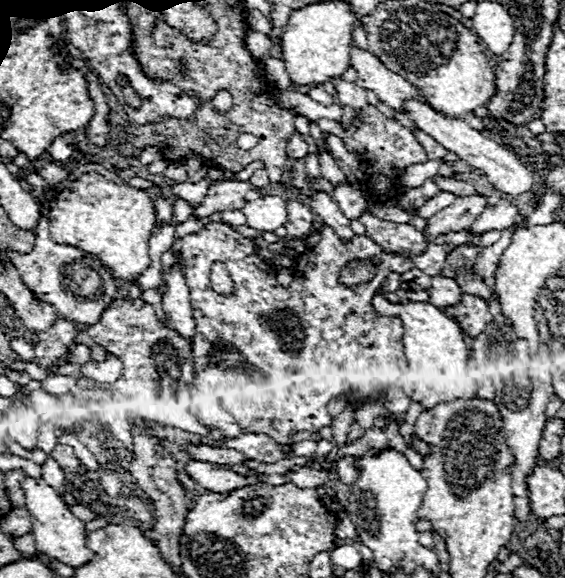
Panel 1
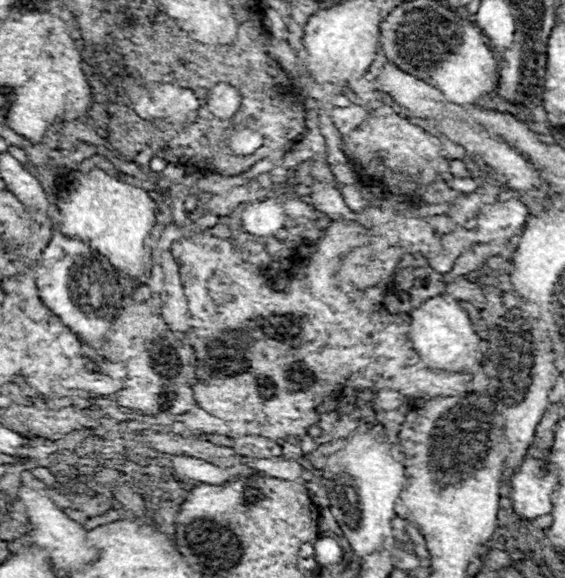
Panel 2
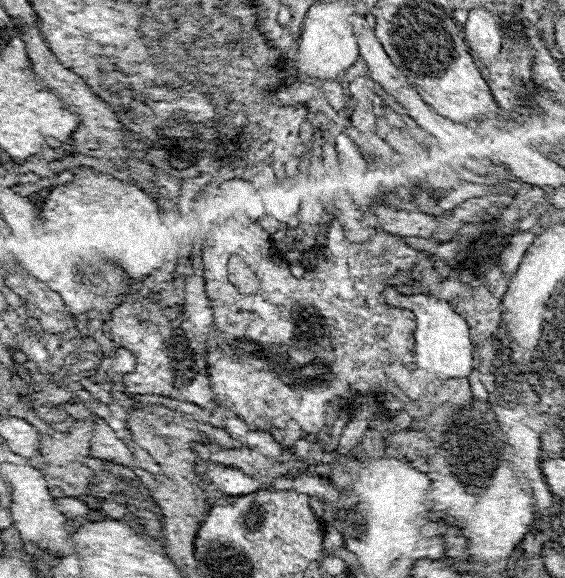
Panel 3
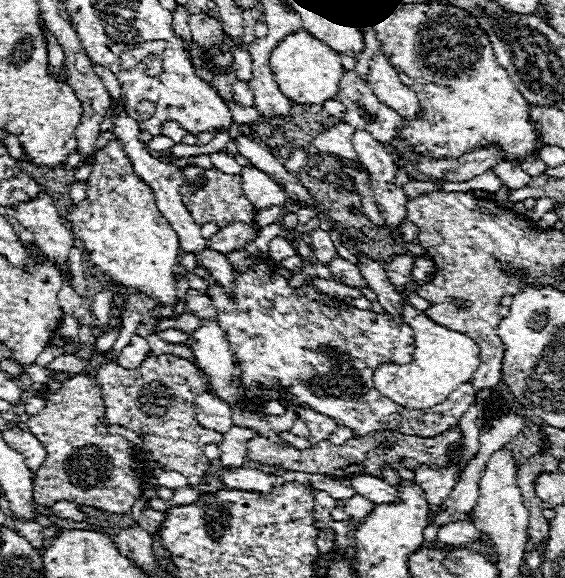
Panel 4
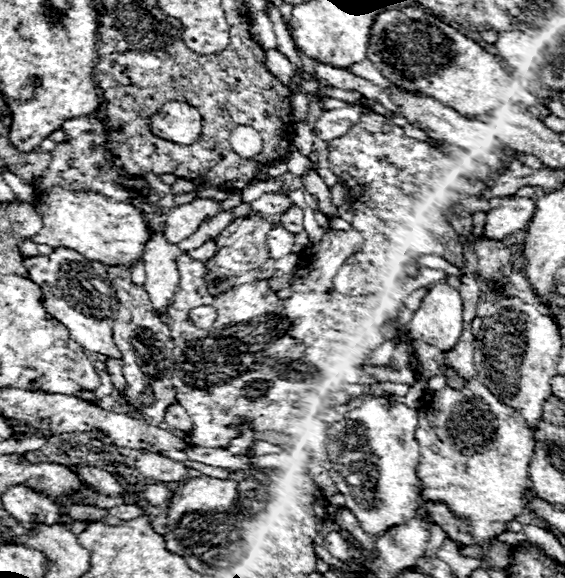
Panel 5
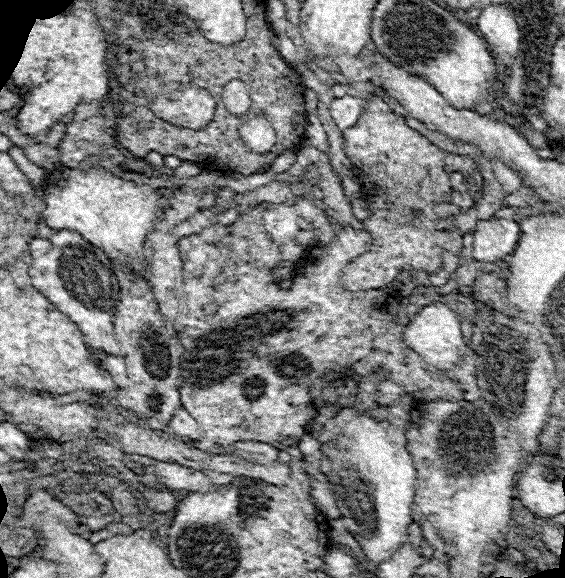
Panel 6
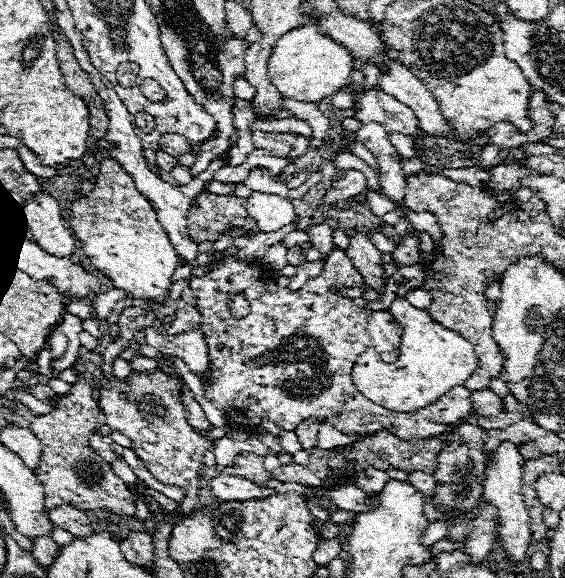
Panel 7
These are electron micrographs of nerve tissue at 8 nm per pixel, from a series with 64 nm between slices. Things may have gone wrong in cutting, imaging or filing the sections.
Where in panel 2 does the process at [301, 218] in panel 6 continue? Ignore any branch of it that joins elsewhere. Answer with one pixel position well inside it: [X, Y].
[297, 212]

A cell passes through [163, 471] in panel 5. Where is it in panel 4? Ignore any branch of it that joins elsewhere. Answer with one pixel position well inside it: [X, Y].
[241, 479]

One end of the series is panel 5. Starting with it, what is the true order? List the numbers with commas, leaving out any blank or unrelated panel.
5, 6, 2, 1, 3, 7, 4

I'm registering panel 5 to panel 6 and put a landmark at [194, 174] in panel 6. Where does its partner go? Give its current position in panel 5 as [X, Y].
[192, 191]

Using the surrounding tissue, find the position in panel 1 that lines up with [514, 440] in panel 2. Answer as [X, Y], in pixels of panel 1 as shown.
[523, 443]

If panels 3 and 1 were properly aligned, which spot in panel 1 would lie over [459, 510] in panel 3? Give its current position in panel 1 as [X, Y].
[447, 522]

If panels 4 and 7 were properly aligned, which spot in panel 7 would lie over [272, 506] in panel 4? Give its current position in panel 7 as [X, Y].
[272, 521]

